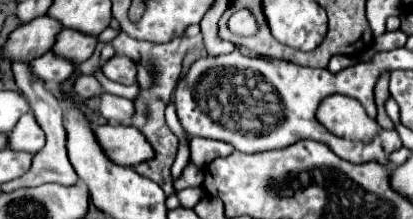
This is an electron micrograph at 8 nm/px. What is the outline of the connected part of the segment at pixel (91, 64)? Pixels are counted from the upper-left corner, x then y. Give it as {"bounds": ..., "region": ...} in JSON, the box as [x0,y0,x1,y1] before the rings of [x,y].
{"bounds":[79,42,104,75],"region":[[[98,42],[93,55],[89,59],[87,59],[85,62],[83,62],[79,65],[81,74],[93,75],[94,71],[97,68],[102,67],[102,65],[100,65],[100,61],[98,61],[98,56],[100,55],[103,47],[104,47],[104,43]]]}

